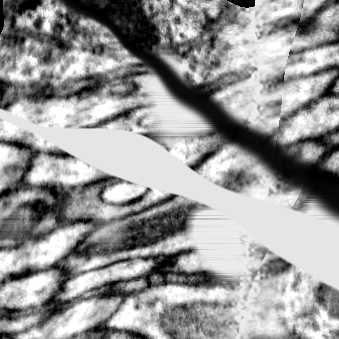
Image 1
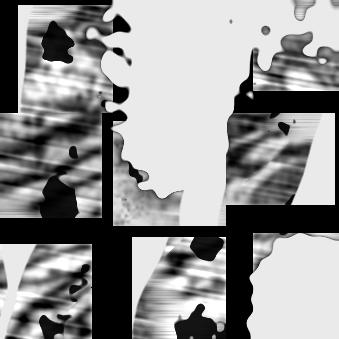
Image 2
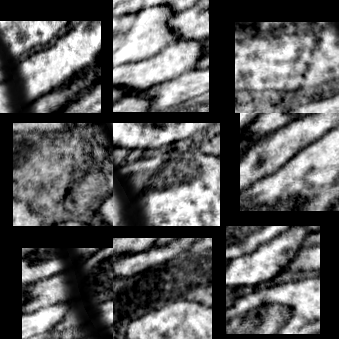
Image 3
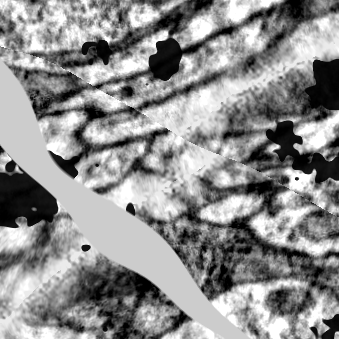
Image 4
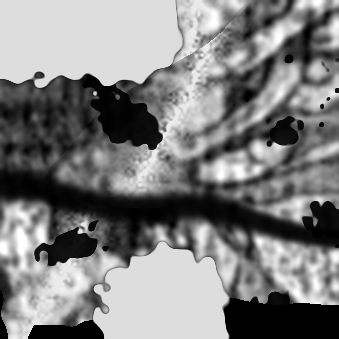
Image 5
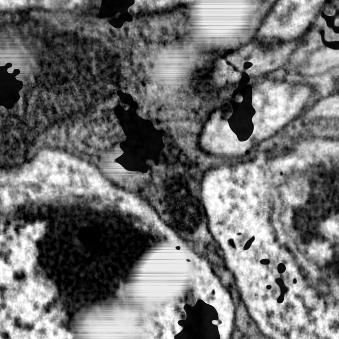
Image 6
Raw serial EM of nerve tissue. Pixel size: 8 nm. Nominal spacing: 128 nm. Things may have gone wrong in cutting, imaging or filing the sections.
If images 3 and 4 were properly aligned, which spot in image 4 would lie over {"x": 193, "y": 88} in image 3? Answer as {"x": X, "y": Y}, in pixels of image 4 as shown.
{"x": 33, "y": 240}

